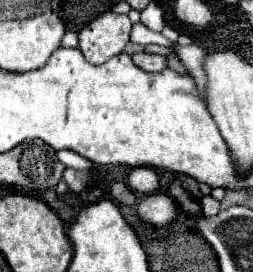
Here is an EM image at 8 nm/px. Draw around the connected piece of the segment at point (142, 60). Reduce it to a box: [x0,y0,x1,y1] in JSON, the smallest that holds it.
[132,53,168,73]

